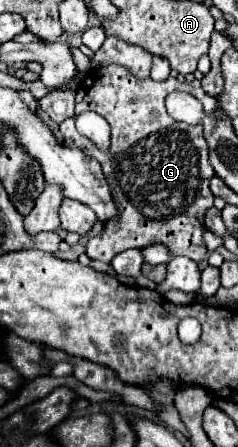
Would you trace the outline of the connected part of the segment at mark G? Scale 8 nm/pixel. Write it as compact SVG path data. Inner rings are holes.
M107 65L107 67L91 69L87 73L87 77L79 83L75 115L71 119L65 119L59 125L63 145L75 145L77 149L87 153L89 157L95 157L101 163L101 169L111 187L115 207L119 211L117 217L113 217L111 221L107 221L107 225L103 225L99 235L89 239L87 255L91 259L111 263L111 259L121 251L127 251L131 247L143 249L153 243L163 243L171 249L173 255L185 255L197 263L207 257L207 249L205 249L205 241L203 241L203 219L205 219L205 211L213 205L213 193L209 189L209 181L215 175L215 171L207 161L207 143L203 139L203 127L175 121L165 111L165 97L173 91L183 91L183 89L185 89L185 93L191 93L193 97L197 97L203 103L205 113L213 113L217 101L211 95L203 93L199 79L197 81L161 81L161 83L137 81L119 65ZM85 111L99 113L111 125L111 153L109 155L101 153L93 141L89 141L87 137L77 133L75 117ZM151 111L157 113L155 119L151 117Z

